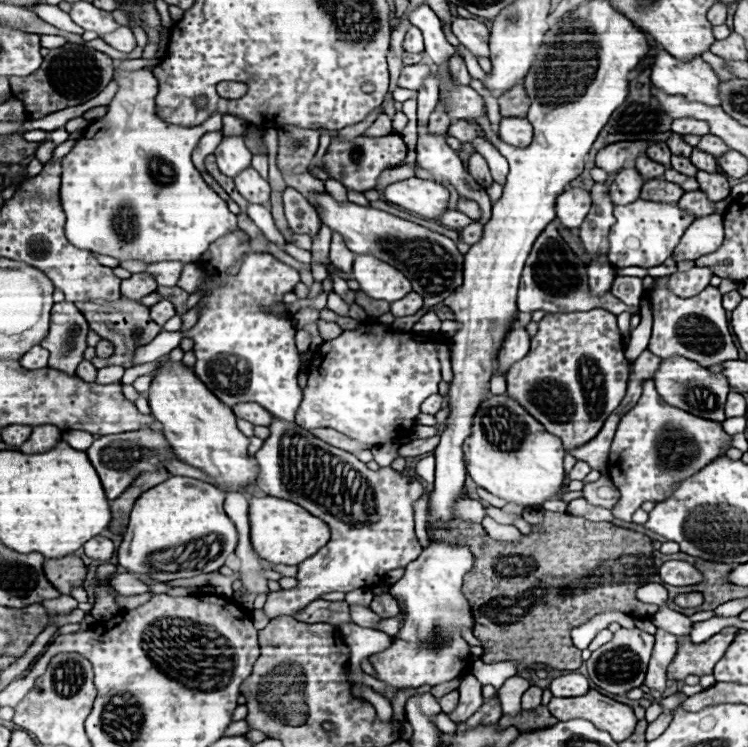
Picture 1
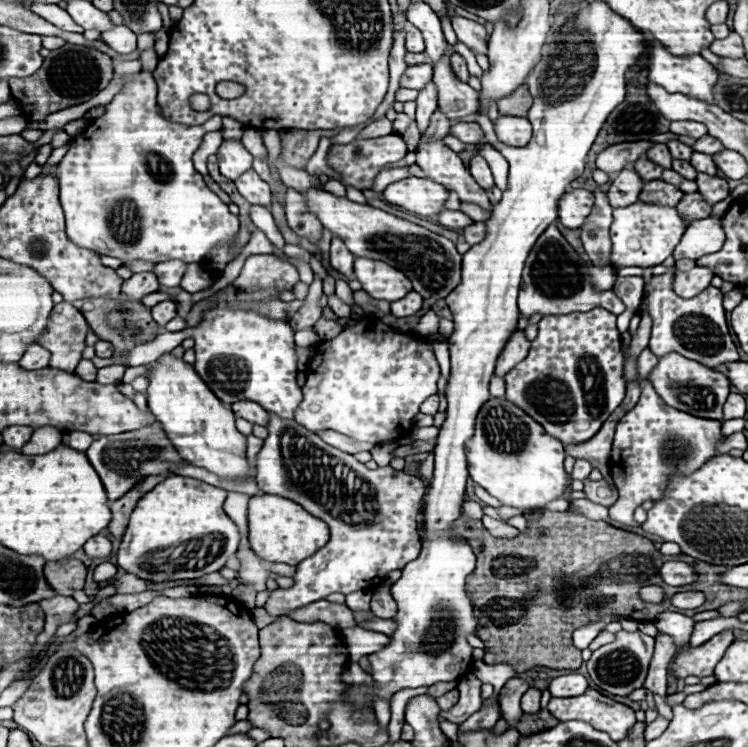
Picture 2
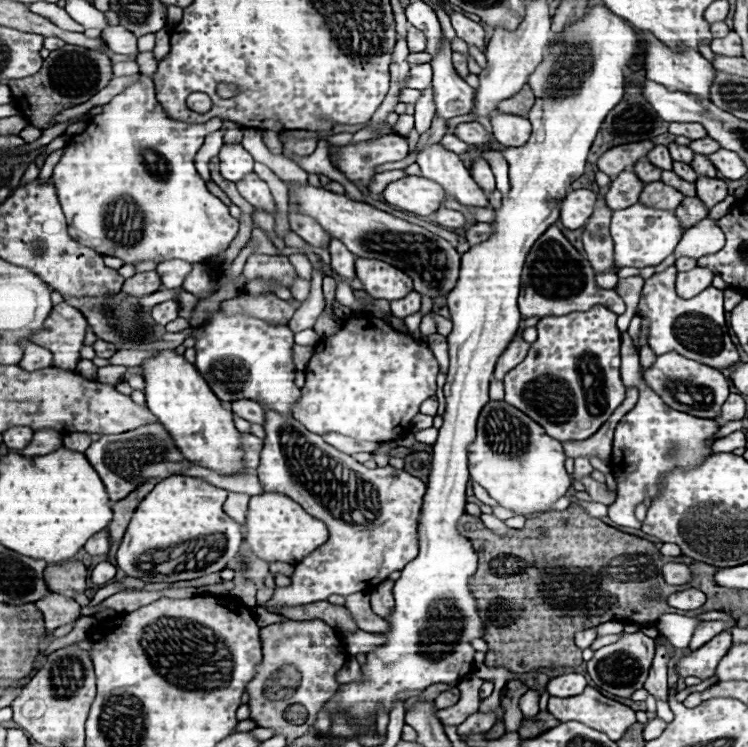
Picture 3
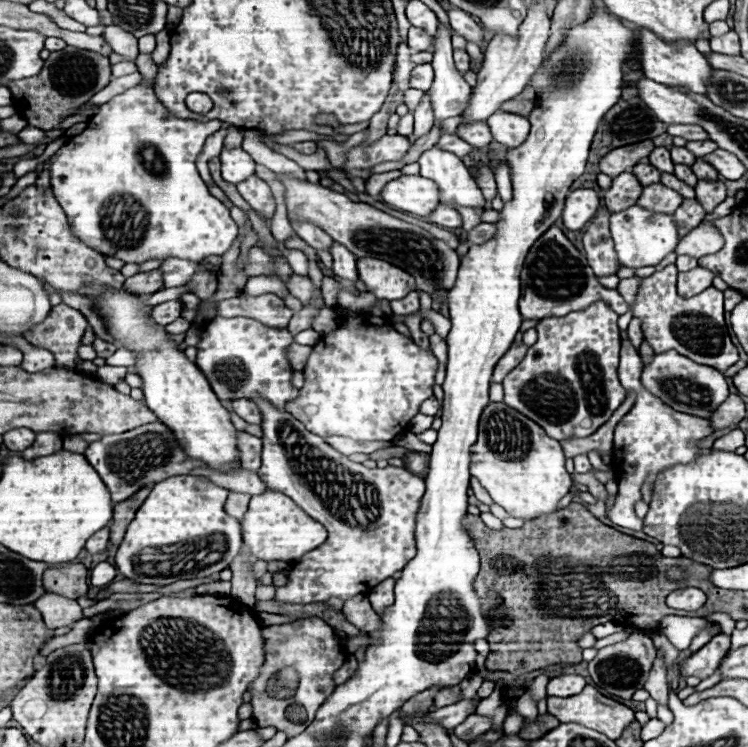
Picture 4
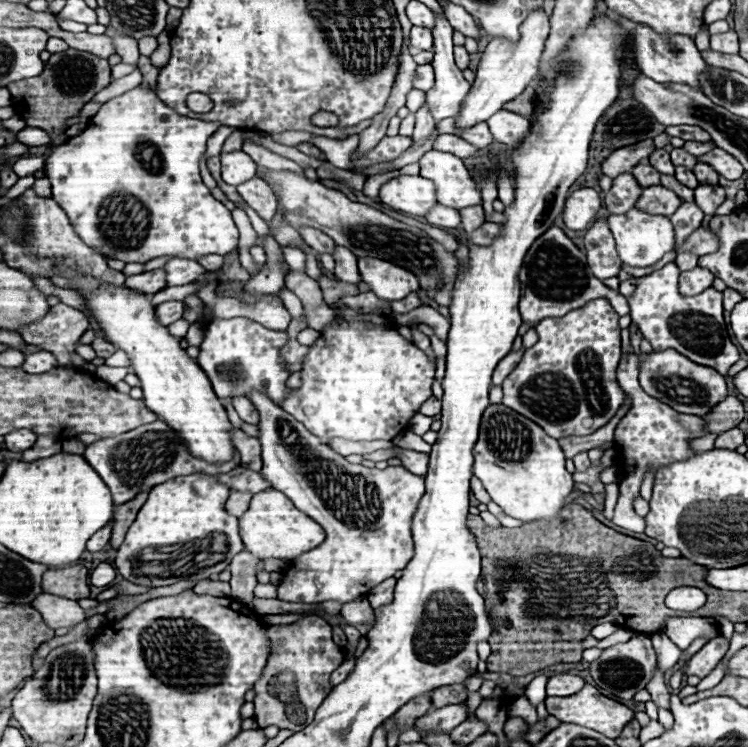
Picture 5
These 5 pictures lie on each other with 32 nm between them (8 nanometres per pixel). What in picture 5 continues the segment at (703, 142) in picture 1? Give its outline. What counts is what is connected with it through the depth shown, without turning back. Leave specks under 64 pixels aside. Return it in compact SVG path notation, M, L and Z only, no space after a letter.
M686 142L682 148L684 148L688 154L692 154L692 156L702 156L702 154L710 152L710 150L714 148L714 144L702 144L702 142Z

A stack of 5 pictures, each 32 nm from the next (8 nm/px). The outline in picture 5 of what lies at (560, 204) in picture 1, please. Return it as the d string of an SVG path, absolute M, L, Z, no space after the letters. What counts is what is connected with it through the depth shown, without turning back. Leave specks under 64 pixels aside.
M580 188L572 192L564 206L564 224L570 230L586 230L596 218L598 210L602 208L600 194L594 188Z

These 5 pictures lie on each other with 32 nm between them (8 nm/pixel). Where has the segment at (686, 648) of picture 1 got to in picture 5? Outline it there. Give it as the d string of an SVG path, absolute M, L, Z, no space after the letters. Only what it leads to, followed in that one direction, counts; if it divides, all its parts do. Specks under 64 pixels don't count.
M718 636L714 640L710 640L700 652L696 652L690 660L688 660L688 668L686 668L686 676L708 676L716 664L724 658L726 650L728 650L728 640L724 636Z

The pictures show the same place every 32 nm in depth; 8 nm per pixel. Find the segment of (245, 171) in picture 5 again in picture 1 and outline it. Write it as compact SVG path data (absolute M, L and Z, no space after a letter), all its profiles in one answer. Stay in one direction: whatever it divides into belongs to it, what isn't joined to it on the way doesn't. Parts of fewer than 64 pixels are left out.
M242 136L222 138L222 142L214 154L216 154L216 162L220 166L220 172L230 178L238 176L244 168L250 168L250 162L252 162L252 154L244 146Z

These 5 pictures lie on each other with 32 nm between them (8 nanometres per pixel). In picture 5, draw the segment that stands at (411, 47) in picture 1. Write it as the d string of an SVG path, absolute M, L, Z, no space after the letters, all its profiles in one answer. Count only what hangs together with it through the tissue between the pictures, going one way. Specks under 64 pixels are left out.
M414 26L410 30L410 44L414 48L420 48L420 50L430 50L434 46L434 38L432 38L432 32L424 26Z

